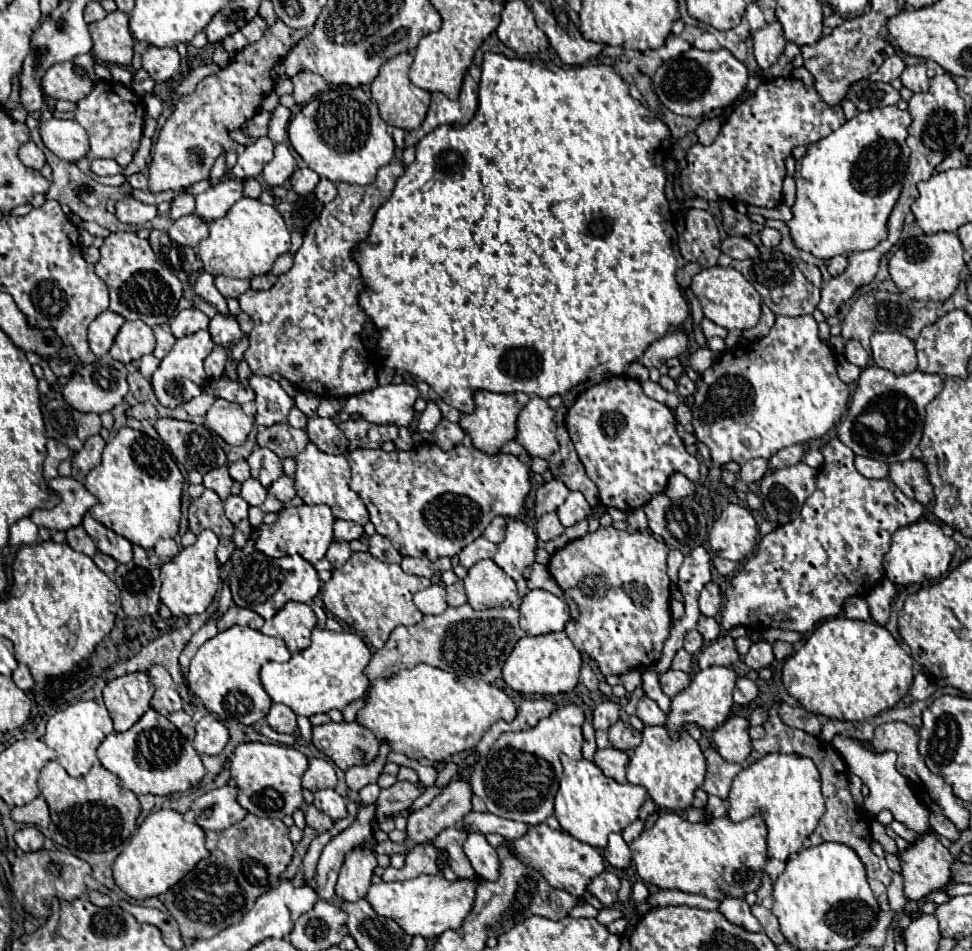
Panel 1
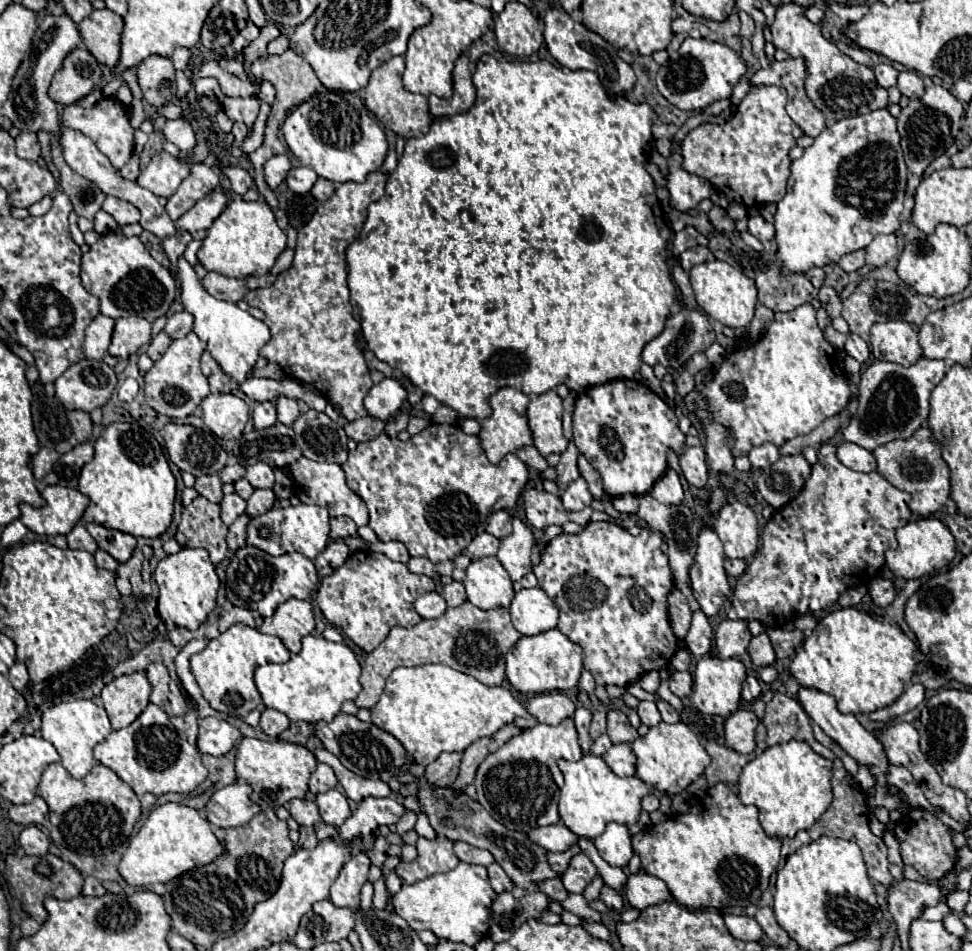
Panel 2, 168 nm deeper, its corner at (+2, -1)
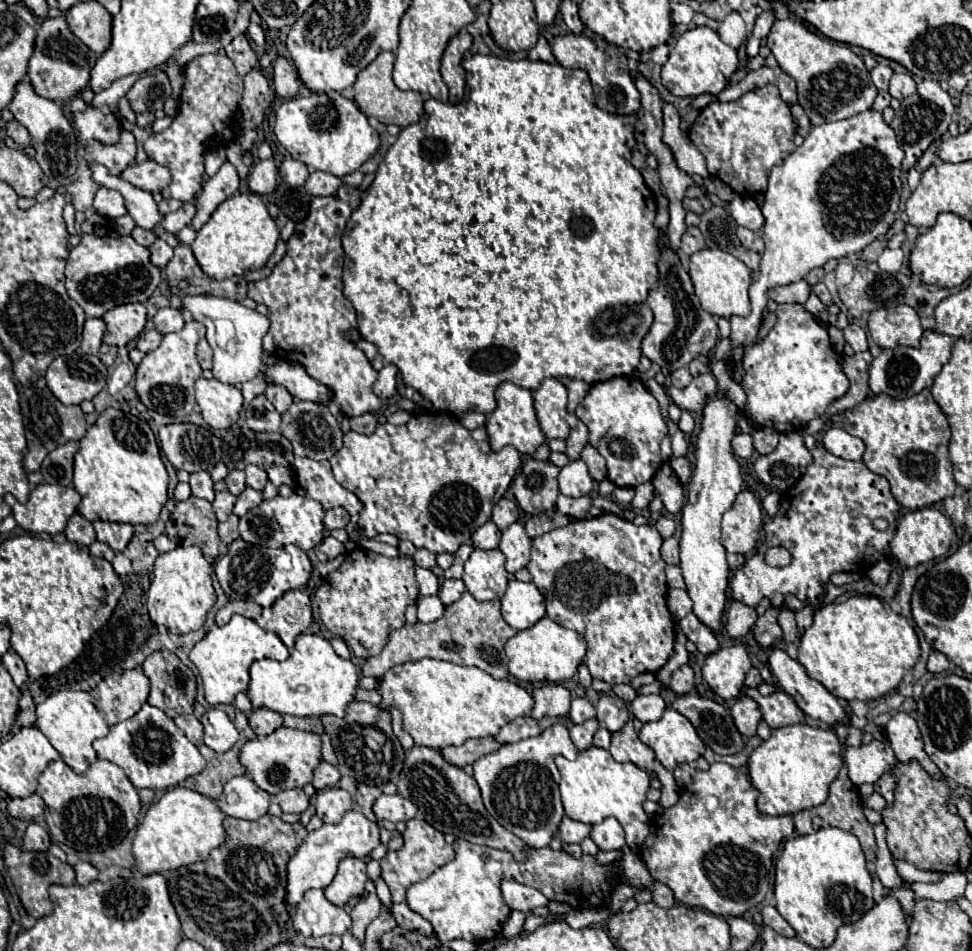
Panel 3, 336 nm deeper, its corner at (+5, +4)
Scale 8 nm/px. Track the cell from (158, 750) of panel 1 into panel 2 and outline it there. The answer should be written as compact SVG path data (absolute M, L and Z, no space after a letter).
M148 704L130 726L112 732L104 742L100 742L94 748L94 756L100 764L114 770L138 796L146 792L156 796L166 792L188 794L196 790L208 774L200 760L198 748L178 736L170 718L156 704Z

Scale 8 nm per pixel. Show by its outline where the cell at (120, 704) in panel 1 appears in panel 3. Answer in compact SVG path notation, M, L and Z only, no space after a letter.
M131 669L105 677L97 689L107 723L115 725L133 717L147 703L149 679L141 669Z

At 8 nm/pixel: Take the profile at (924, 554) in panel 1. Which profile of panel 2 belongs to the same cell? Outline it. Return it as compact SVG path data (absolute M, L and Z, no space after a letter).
M920 518L920 520L908 522L906 526L898 528L896 540L898 540L898 548L886 552L886 566L904 580L920 578L924 574L944 568L950 564L950 560L956 554L954 536L938 518Z

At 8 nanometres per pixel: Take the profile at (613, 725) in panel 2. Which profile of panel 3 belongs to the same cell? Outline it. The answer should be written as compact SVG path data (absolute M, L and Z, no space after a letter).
M611 693L601 695L601 699L597 703L597 719L599 719L599 725L611 733L623 729L623 725L629 719L629 711L627 711L625 701L621 701L619 697L615 697Z

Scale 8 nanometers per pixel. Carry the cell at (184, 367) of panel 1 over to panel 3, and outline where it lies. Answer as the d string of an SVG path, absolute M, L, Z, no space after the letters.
M187 321L179 333L165 335L161 345L143 357L143 361L137 365L135 391L147 409L175 417L185 417L195 409L193 385L203 373L195 357L195 347L201 337L205 337L205 327L201 323Z

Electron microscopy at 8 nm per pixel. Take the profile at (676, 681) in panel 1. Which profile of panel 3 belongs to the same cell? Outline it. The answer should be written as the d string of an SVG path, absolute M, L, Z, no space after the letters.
M683 665L677 671L673 671L669 689L673 689L677 695L685 695L693 691L693 687L695 687L695 679L693 679L693 669L689 665Z

